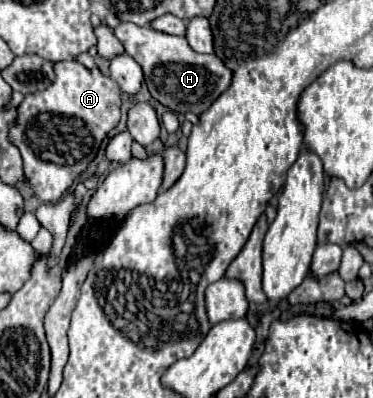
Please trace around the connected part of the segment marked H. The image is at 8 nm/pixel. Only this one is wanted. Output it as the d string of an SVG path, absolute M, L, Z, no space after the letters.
M119 23L113 33L123 43L125 53L141 65L147 89L153 99L157 99L173 113L185 115L187 111L193 111L195 115L201 115L231 83L231 71L223 65L223 61L213 53L195 53L185 37L159 33L135 23Z

